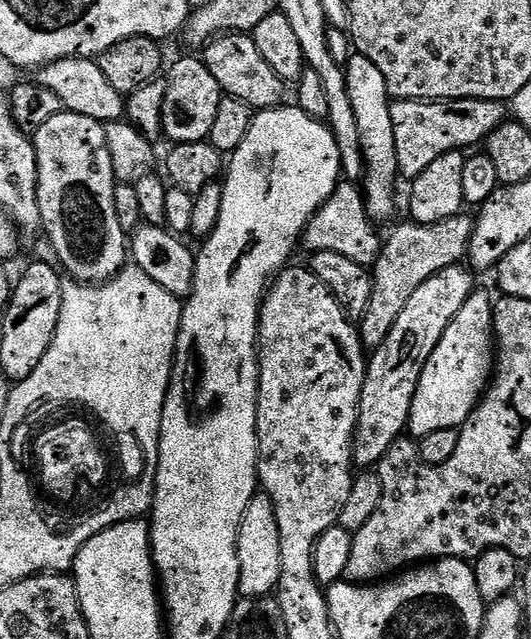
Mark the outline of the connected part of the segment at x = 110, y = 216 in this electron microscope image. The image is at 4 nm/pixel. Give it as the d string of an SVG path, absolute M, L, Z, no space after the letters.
M65 110L54 114L54 118L49 118L43 126L38 126L32 136L38 158L38 210L43 231L48 231L48 240L56 251L59 267L65 273L68 271L75 283L93 286L114 279L130 256L129 241L122 226L118 226L118 213L114 210L114 190L118 181L104 126L100 120L86 118L86 114Z

